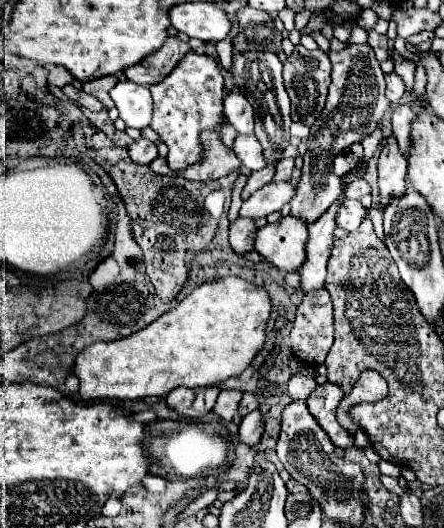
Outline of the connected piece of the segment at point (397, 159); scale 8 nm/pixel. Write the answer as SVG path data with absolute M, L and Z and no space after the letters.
M394 137L388 139L378 159L378 191L380 191L380 209L386 209L392 201L406 195L406 157L398 151Z

